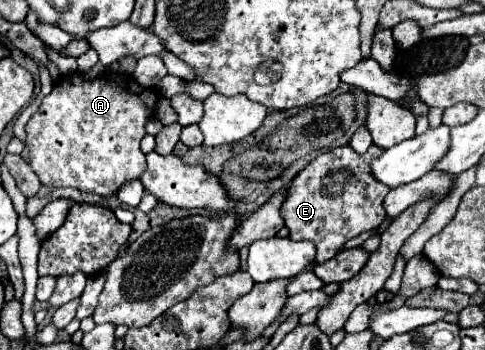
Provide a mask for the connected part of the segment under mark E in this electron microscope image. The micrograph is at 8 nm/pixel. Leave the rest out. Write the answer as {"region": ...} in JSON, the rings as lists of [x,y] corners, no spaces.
{"region":[[[348,145],[336,147],[318,155],[292,179],[282,205],[282,217],[290,229],[290,239],[308,239],[316,245],[316,263],[326,263],[344,249],[348,239],[378,229],[386,219],[382,201],[390,189],[378,183],[370,173],[370,163],[380,153],[382,149],[376,145],[372,145],[364,155],[354,153]]]}

